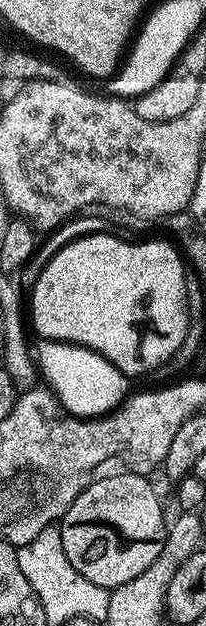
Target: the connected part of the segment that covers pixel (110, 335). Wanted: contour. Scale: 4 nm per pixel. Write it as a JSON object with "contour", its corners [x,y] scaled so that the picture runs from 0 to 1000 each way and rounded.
{"contour":[[[432,374],[417,380],[374,380],[359,387],[335,387],[316,395],[301,396],[296,401],[282,403],[277,407],[262,409],[257,414],[243,415],[238,420],[223,422],[218,427],[199,431],[199,439],[180,444],[180,452],[160,457],[160,514],[150,508],[150,521],[184,527],[194,538],[204,542],[238,542],[248,545],[277,546],[330,546],[345,551],[364,553],[408,553],[422,558],[442,558],[476,564],[481,569],[515,572],[539,581],[558,585],[558,588],[592,593],[592,596],[621,601],[650,601],[650,597],[670,597],[670,601],[699,601],[723,596],[723,593],[748,591],[762,585],[791,583],[816,572],[840,570],[850,561],[869,556],[879,550],[888,550],[893,537],[913,530],[917,521],[917,500],[913,500],[913,482],[908,482],[908,460],[898,458],[898,441],[893,431],[908,427],[903,420],[888,417],[883,407],[869,404],[864,395],[845,391],[835,385],[820,387],[602,387],[587,380],[563,380],[549,374]]]}

